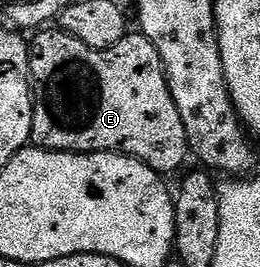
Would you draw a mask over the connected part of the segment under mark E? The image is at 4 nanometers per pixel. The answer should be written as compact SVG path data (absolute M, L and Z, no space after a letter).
M43 29L30 40L31 53L31 81L35 97L35 112L33 113L33 129L31 130L31 143L36 147L45 147L48 151L74 151L76 153L90 153L93 151L116 151L119 155L128 155L145 165L149 165L160 175L170 176L170 171L175 171L186 159L189 159L187 134L185 125L181 125L181 113L177 113L177 105L173 101L173 93L167 84L167 70L163 68L161 53L148 41L142 33L128 33L115 47L104 51L93 49L68 31L62 29Z

